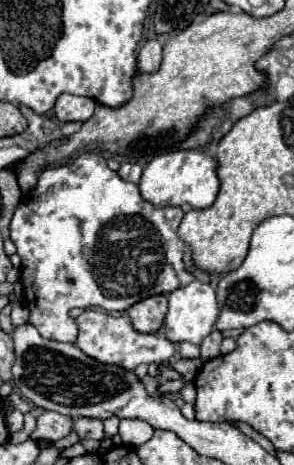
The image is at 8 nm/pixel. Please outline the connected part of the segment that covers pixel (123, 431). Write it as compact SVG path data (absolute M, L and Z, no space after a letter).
M120 420L120 438L126 446L136 448L138 444L144 444L146 440L150 440L150 436L154 434L154 428L146 422L146 420Z

